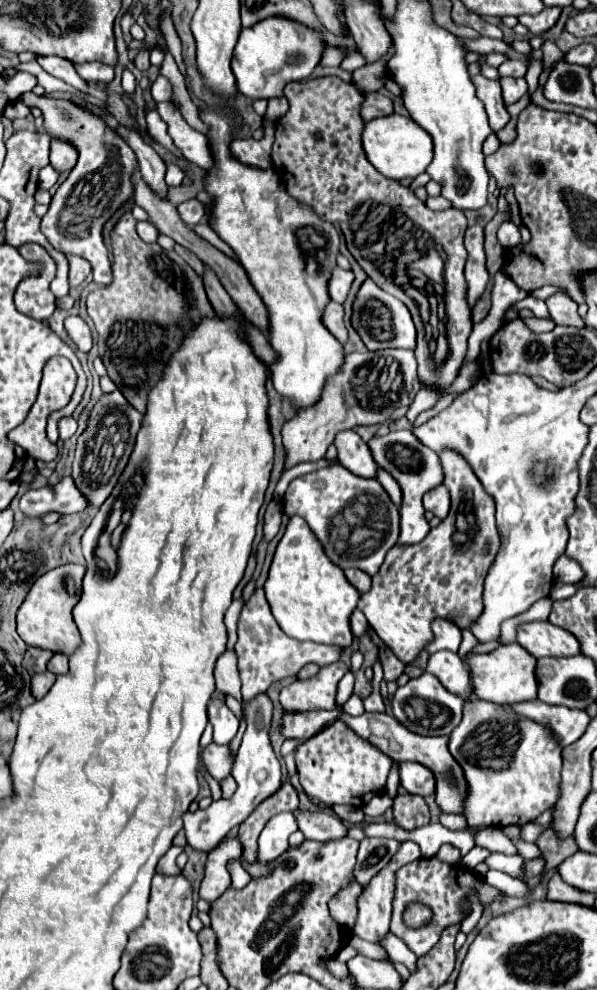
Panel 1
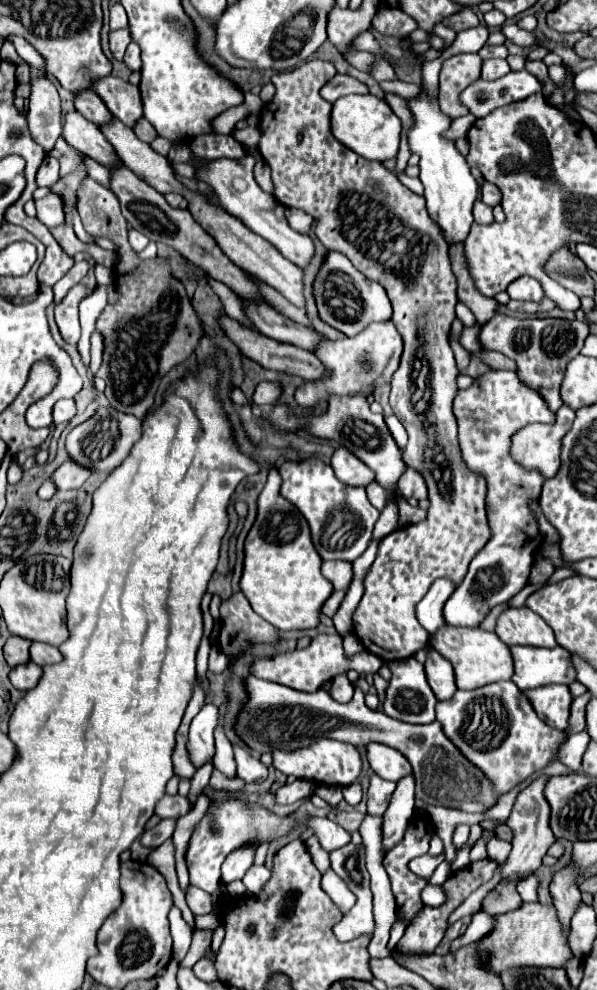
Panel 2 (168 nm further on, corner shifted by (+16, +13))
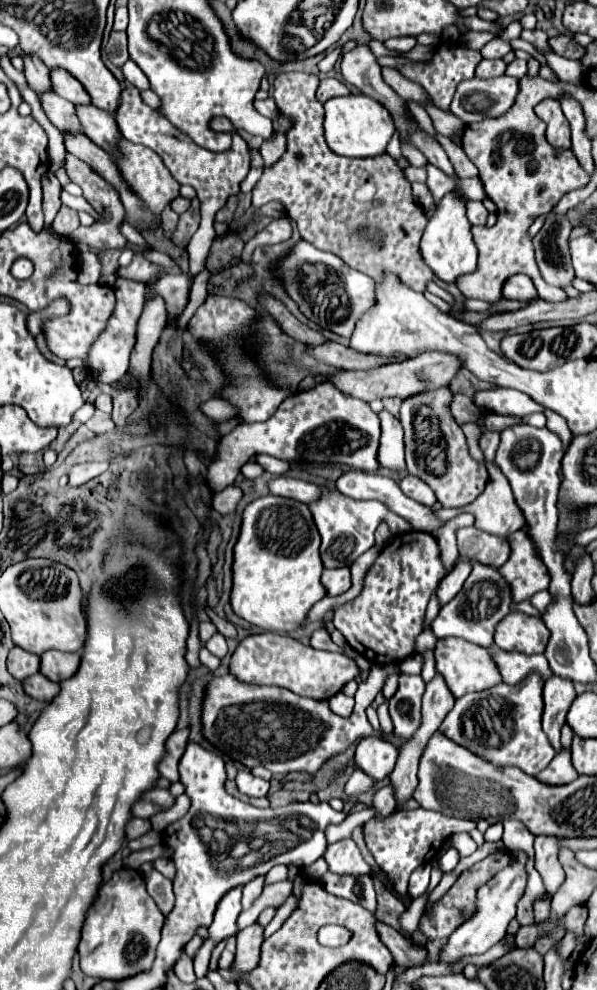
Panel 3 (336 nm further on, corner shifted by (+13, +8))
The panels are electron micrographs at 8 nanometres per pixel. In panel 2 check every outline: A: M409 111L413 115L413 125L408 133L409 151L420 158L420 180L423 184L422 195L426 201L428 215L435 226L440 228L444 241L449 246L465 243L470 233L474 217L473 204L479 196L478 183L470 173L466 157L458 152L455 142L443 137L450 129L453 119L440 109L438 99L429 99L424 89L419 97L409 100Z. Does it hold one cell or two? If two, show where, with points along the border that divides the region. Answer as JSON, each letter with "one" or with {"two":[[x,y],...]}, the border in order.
{"A":"one"}

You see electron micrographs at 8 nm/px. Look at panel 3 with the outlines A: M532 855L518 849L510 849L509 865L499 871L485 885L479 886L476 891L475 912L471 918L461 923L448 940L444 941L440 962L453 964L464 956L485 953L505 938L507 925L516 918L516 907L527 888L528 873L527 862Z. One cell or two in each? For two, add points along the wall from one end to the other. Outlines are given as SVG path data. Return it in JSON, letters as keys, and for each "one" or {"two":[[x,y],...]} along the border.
{"A":"one"}

